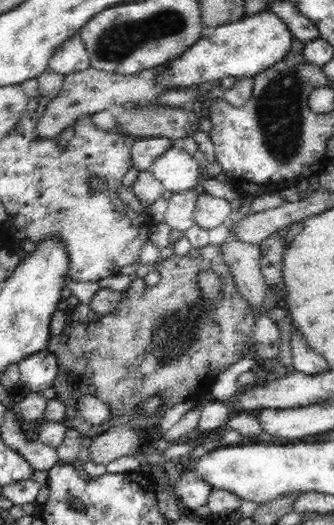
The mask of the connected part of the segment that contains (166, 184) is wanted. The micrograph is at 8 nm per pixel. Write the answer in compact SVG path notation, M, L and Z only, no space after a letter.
M172 146L163 156L153 161L151 172L160 181L164 191L186 193L198 189L199 167L194 156Z

